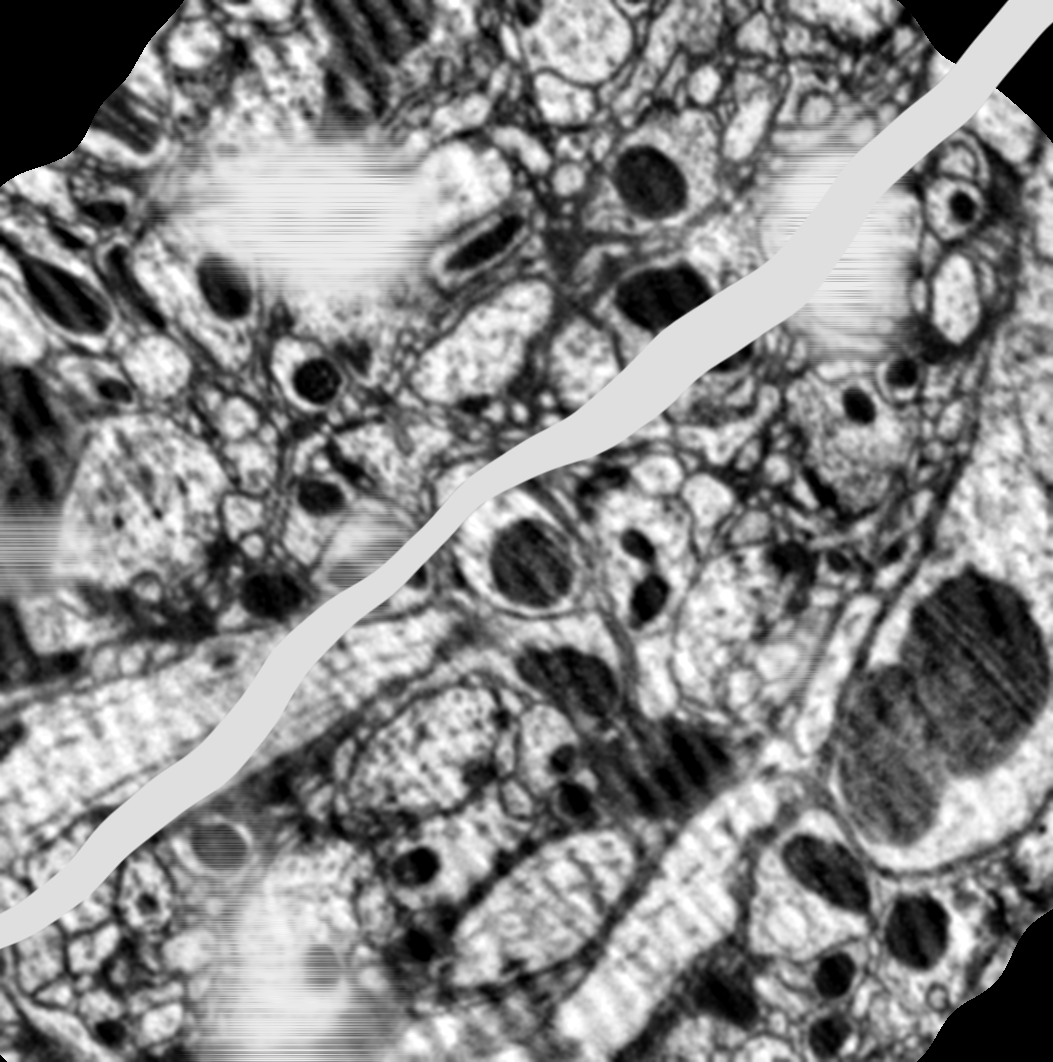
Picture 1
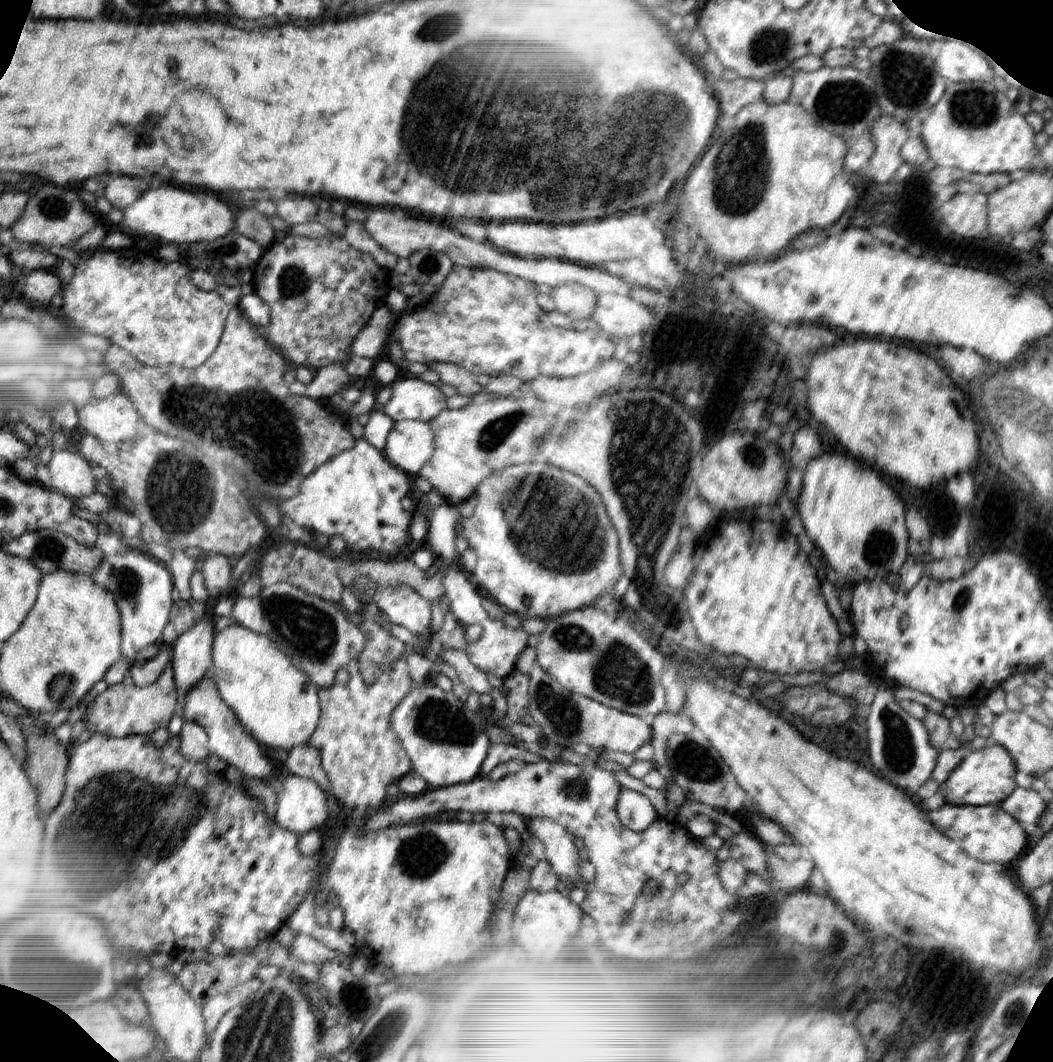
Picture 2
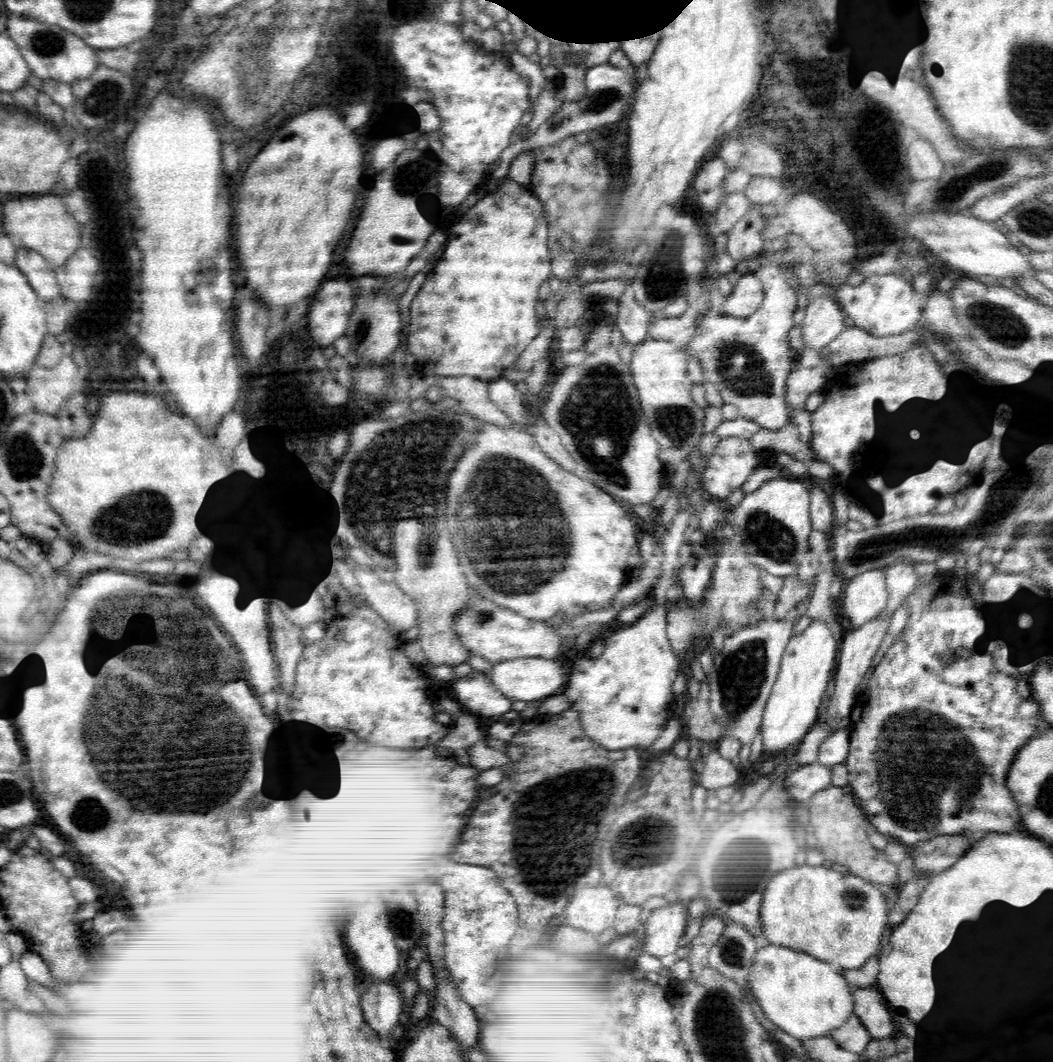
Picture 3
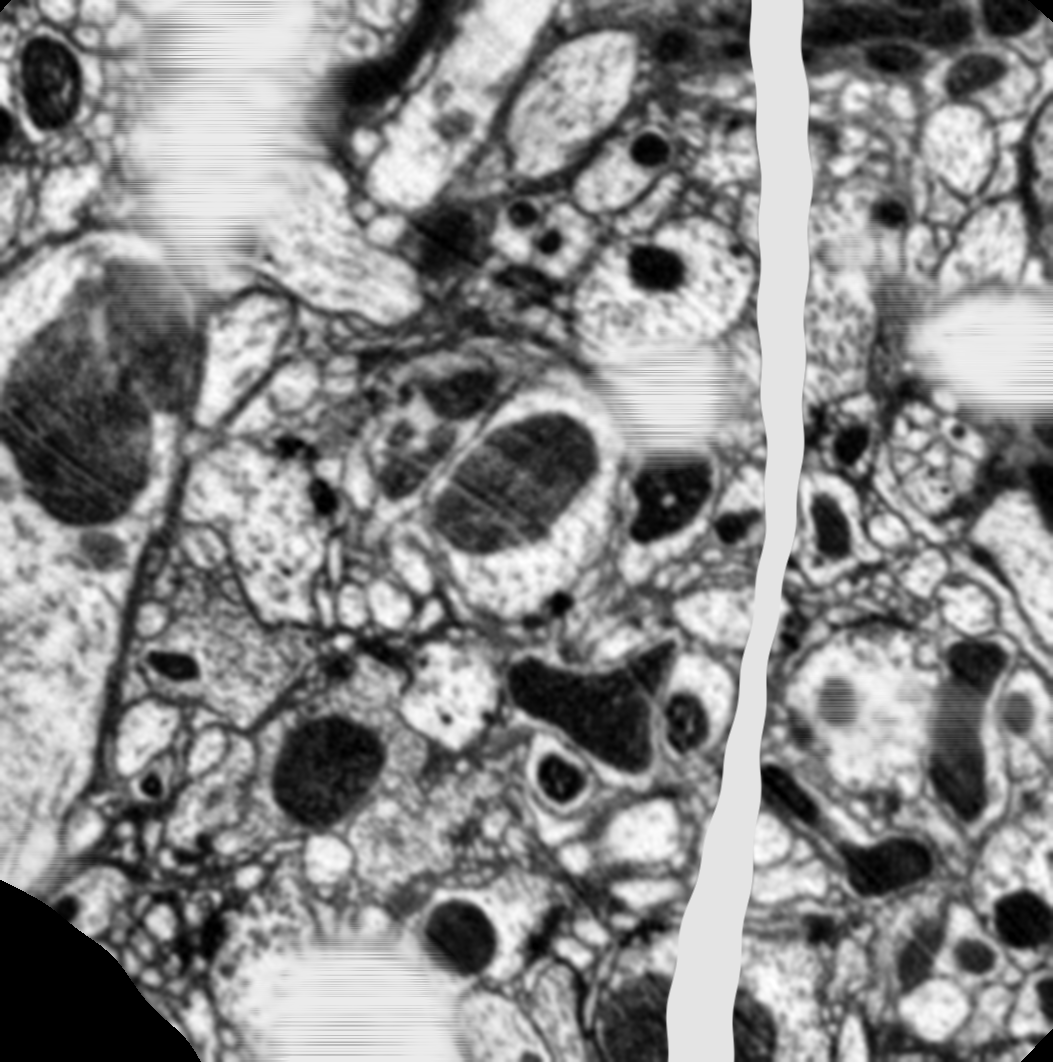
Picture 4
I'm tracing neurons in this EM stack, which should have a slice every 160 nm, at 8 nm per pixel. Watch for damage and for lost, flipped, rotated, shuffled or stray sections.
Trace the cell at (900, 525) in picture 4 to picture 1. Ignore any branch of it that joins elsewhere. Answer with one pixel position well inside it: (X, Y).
(240, 511)

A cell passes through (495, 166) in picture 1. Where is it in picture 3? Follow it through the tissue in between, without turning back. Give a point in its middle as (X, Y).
(804, 674)

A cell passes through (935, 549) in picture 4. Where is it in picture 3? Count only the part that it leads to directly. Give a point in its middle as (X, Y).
(824, 323)

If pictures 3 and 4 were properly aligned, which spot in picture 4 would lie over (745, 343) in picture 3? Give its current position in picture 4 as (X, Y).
(841, 545)

